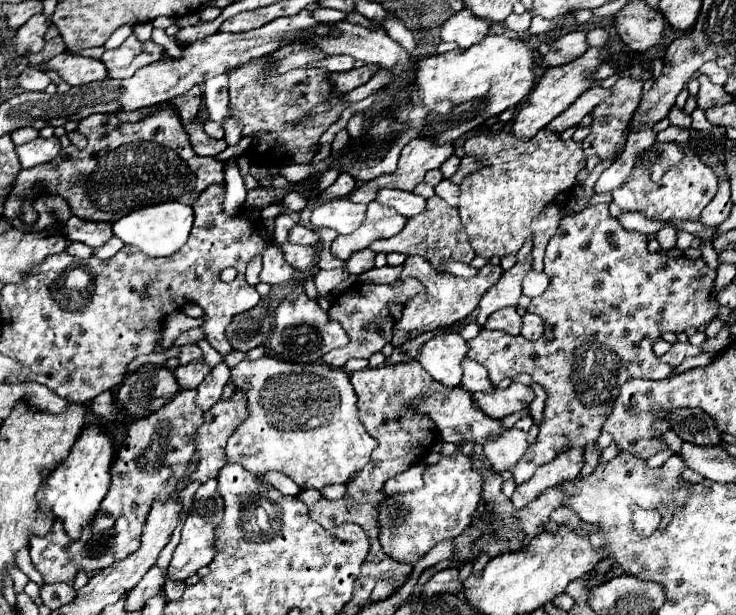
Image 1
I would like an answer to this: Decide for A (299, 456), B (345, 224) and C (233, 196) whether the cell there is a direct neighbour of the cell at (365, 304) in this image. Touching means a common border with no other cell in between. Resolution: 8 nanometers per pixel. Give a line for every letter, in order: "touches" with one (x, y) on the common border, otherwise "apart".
A: touches (331, 366)
B: apart
C: apart

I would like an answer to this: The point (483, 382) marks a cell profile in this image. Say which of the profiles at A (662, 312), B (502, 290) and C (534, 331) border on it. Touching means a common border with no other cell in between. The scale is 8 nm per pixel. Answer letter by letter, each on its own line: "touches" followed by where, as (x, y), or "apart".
A: touches (482, 366)
B: apart
C: apart

